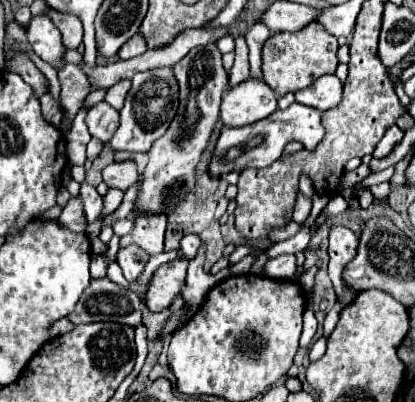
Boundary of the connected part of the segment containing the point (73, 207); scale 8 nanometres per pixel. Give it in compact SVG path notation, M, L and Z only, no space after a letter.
M78 197L68 201L68 205L62 209L62 215L58 217L58 223L72 233L84 233L86 231L88 223L86 223L86 215L82 209L82 201Z

